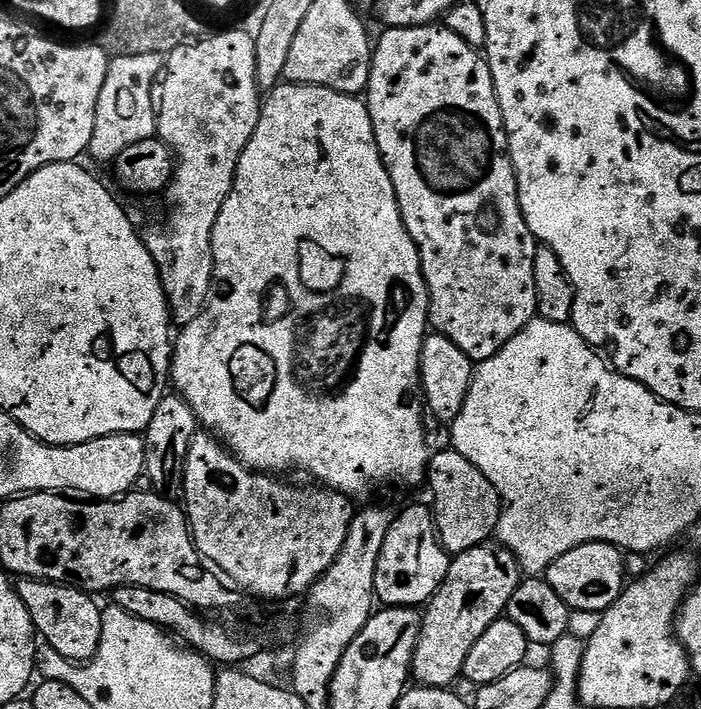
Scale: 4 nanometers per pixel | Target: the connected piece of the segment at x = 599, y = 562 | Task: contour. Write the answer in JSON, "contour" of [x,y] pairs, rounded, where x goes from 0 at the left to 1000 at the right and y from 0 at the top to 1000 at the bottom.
{"contour":[[[864,764],[819,770],[819,776],[807,776],[802,787],[790,787],[790,793],[785,793],[779,817],[790,838],[796,838],[817,865],[860,866],[893,828],[893,784],[886,774]]]}

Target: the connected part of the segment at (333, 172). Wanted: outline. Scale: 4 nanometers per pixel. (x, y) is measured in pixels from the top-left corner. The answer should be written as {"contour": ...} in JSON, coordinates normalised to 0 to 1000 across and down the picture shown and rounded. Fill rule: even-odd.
{"contour":[[[401,116],[388,126],[385,134],[375,142],[371,154],[371,171],[351,206],[345,212],[345,223],[340,228],[340,240],[334,251],[334,262],[311,302],[311,313],[305,313],[305,330],[302,331],[302,410],[297,415],[297,423],[291,434],[277,449],[277,454],[261,458],[255,464],[245,492],[245,516],[243,520],[243,542],[255,559],[267,567],[271,578],[280,585],[281,594],[291,598],[298,611],[314,622],[338,649],[351,660],[361,661],[378,669],[405,669],[399,666],[435,666],[447,671],[447,678],[455,680],[464,690],[484,694],[498,702],[522,700],[528,694],[536,694],[541,688],[553,688],[561,683],[565,688],[588,688],[592,683],[603,684],[611,666],[613,636],[611,638],[611,615],[605,611],[605,592],[608,594],[608,571],[599,551],[599,499],[602,482],[613,468],[611,450],[609,406],[605,402],[605,389],[599,385],[599,360],[573,313],[573,302],[568,291],[568,279],[562,274],[562,257],[556,257],[556,245],[551,240],[548,226],[542,221],[542,213],[534,195],[534,178],[528,172],[524,145],[514,135],[495,135],[486,130],[478,130],[459,121],[442,121],[441,118],[414,118]]]}

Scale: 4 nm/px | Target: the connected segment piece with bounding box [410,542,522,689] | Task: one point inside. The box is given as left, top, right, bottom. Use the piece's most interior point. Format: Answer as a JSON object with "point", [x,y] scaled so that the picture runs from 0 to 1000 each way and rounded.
{"point":[679,834]}

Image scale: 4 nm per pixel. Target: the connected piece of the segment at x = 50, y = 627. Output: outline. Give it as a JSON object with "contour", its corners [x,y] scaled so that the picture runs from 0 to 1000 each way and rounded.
{"contour":[[[29,815],[21,819],[21,827],[31,849],[37,849],[37,860],[43,860],[43,872],[61,907],[83,917],[90,928],[107,934],[124,934],[137,925],[146,898],[147,862],[144,853],[131,848],[136,845],[127,836],[70,818]]]}

